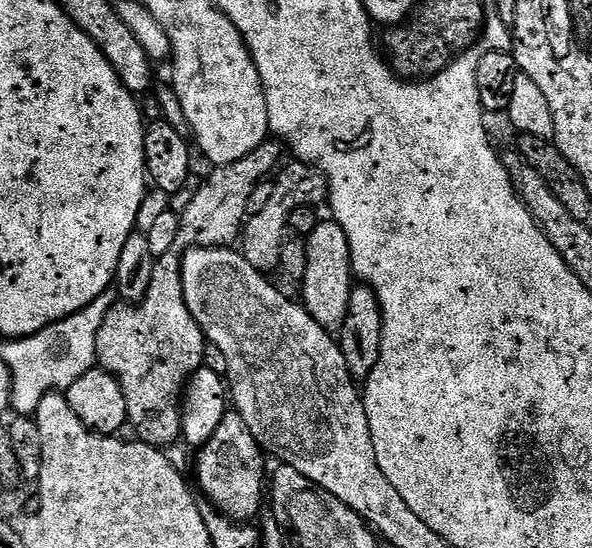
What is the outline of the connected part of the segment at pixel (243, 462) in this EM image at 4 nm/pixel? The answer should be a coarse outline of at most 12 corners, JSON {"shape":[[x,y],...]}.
{"shape":[[225,414],[199,447],[195,485],[232,521],[266,502],[266,454]]}

